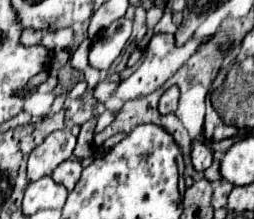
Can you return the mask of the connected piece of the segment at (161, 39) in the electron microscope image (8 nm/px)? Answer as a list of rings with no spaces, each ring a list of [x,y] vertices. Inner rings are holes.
[[[158,33],[150,39],[148,47],[146,47],[146,53],[144,53],[144,59],[140,63],[140,67],[124,81],[118,83],[116,87],[116,95],[122,99],[122,101],[130,101],[130,99],[138,99],[138,97],[146,97],[150,93],[154,93],[156,89],[160,89],[186,61],[190,55],[194,55],[198,51],[198,47],[202,43],[208,43],[212,37],[202,37],[202,39],[190,39],[186,41],[182,47],[178,47],[174,43],[174,35],[172,33]]]

